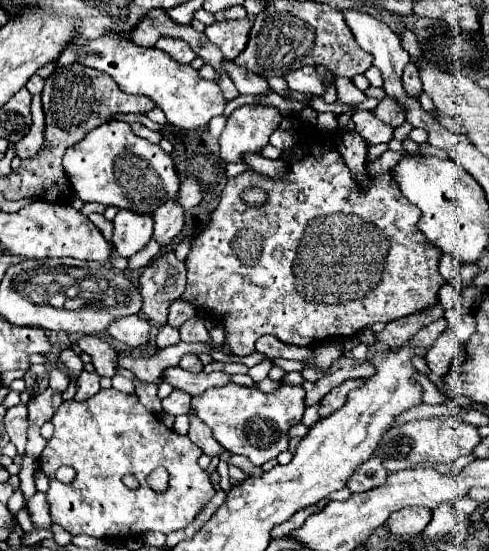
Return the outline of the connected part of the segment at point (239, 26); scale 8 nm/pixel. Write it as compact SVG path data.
M249 17L229 19L229 21L209 25L205 29L205 35L211 43L215 43L221 49L223 57L233 61L247 47L251 27L253 27L253 21Z

